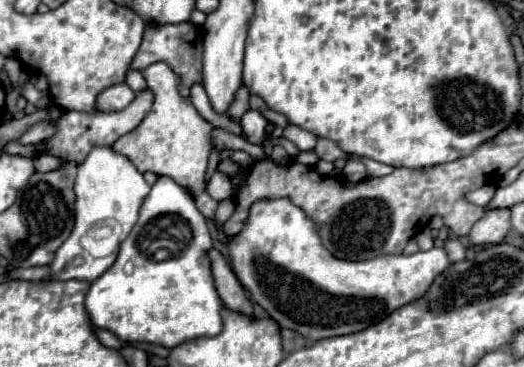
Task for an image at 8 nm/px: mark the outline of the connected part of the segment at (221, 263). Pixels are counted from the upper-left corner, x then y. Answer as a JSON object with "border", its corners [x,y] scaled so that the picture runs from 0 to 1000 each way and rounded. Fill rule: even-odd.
{"border":[[[403,676],[395,687],[395,698],[399,698],[399,714],[403,714],[403,747],[406,747],[406,763],[410,763],[410,785],[414,785],[418,812],[426,817],[426,828],[433,828],[433,839],[441,839],[441,845],[452,845],[452,850],[464,850],[464,856],[483,856],[479,823],[471,817],[468,790],[456,774],[448,741],[441,736],[433,703],[410,676]]]}

